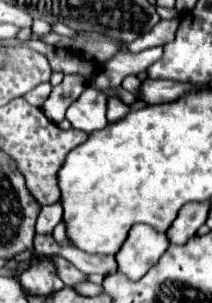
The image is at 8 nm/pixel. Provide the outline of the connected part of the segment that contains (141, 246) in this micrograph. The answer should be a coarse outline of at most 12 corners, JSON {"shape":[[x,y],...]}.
{"shape":[[135,225],[115,255],[139,281],[169,247],[165,233]]}

